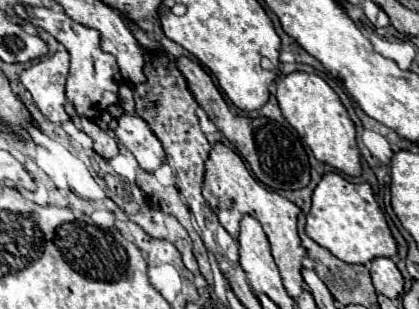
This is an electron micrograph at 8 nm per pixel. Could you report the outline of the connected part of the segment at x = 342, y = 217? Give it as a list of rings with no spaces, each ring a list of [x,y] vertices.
[[[325,173],[313,191],[313,207],[307,215],[307,235],[345,263],[367,263],[375,257],[395,257],[397,243],[389,231],[369,183],[349,183],[337,173]]]

